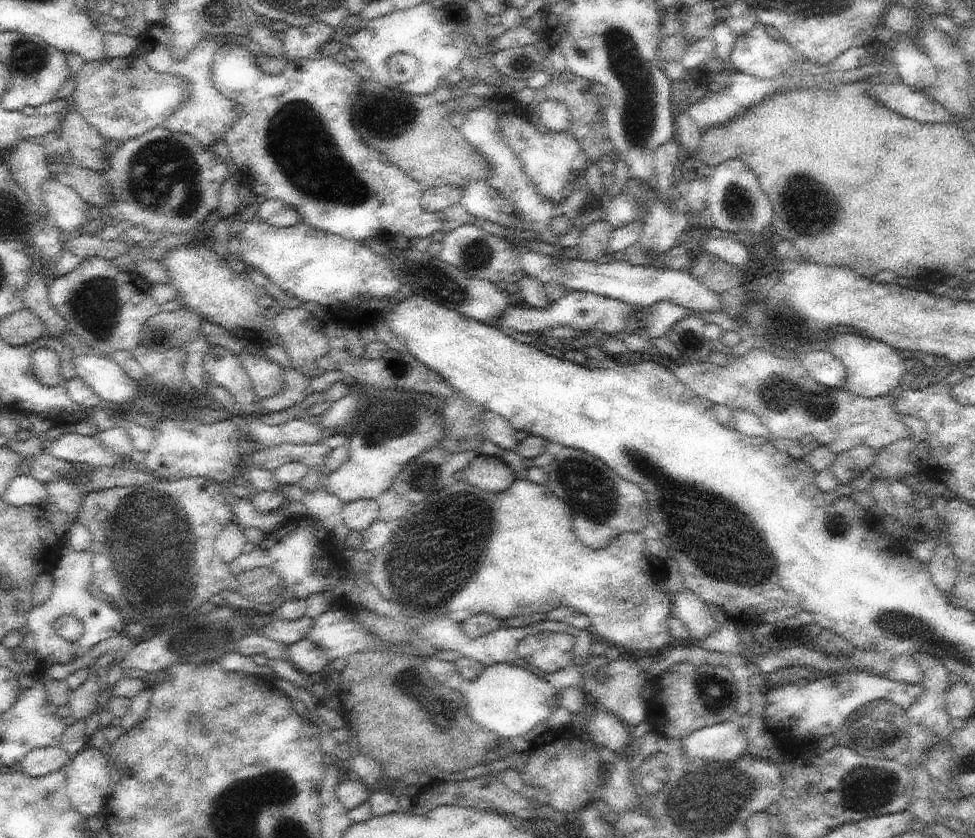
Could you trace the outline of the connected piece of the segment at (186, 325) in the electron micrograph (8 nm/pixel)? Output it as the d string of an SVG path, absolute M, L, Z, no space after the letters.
M185 305L172 312L159 311L146 320L140 336L140 346L164 352L184 342L192 344L201 333L200 326L204 322L204 318L198 312L190 310Z

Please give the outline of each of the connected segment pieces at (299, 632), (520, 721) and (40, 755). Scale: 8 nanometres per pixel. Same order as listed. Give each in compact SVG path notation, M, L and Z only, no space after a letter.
M304 615L298 620L274 619L274 621L262 628L261 634L268 636L274 642L282 644L294 644L295 642L305 639L310 630L314 628L315 620Z
M508 663L492 664L476 680L467 683L466 706L470 718L497 732L506 741L514 736L530 738L544 727L554 710L561 706L559 691L540 676Z
M59 744L53 747L38 747L28 752L21 760L22 770L31 777L43 777L60 768L67 767L72 757Z

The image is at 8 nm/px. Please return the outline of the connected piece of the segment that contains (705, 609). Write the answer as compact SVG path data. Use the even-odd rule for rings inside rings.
M685 585L673 595L673 599L673 614L687 626L691 642L704 640L720 628L721 624L713 617L706 602Z

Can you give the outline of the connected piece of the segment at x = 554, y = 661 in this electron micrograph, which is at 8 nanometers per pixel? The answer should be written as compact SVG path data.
M542 631L521 640L517 653L544 672L564 670L574 662L575 637L560 631Z

